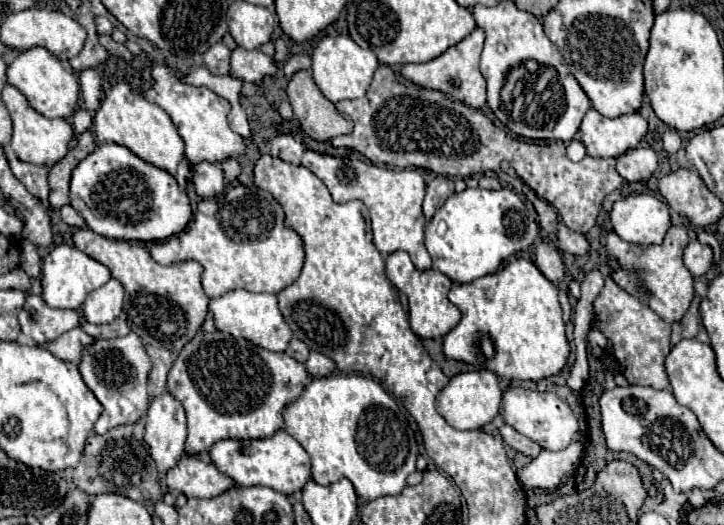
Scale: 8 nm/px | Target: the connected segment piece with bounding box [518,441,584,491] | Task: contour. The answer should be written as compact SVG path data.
M574 441L562 451L548 451L542 449L536 459L532 459L524 469L518 471L518 479L522 487L528 489L556 489L560 479L580 463L582 457L582 443Z

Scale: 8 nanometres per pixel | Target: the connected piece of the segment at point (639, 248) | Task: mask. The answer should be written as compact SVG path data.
M670 227L662 245L634 245L622 241L614 231L606 235L608 257L620 265L620 271L614 271L616 283L626 289L630 295L644 301L652 311L656 311L666 323L680 321L694 297L692 275L682 263L682 251L688 245L688 233L684 227Z

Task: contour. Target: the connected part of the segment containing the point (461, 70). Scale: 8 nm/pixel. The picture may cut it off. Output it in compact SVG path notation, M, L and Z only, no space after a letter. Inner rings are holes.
M476 27L468 37L464 37L460 43L452 45L446 53L440 57L426 61L426 63L416 63L416 65L402 65L400 75L420 87L426 89L436 89L446 93L454 101L462 101L474 109L480 109L486 103L486 81L480 73L480 53L484 45L484 31Z

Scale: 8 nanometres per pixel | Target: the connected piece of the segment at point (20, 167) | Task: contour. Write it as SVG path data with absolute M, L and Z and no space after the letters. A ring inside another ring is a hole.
M8 151L8 163L12 167L12 173L16 175L18 181L22 181L26 185L26 189L42 203L46 203L48 199L48 167L46 165L32 165L32 163L24 163L20 161L12 151Z

